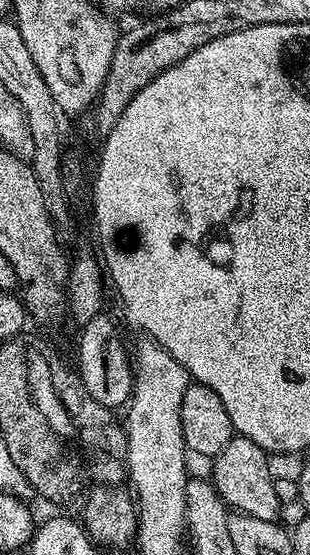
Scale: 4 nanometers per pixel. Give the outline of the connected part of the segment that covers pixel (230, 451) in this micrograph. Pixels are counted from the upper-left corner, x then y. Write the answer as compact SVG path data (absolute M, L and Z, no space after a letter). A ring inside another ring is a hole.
M238 434L214 457L211 481L217 494L230 509L268 522L274 522L280 517L282 504L275 493L269 461L270 457L265 450L259 448L250 438Z

